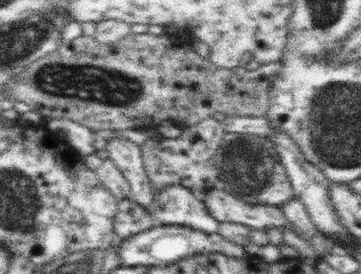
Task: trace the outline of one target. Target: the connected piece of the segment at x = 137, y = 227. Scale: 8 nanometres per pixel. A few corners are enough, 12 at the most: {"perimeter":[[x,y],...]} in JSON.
{"perimeter":[[133,198],[119,200],[114,218],[118,240],[153,227],[149,210]]}

